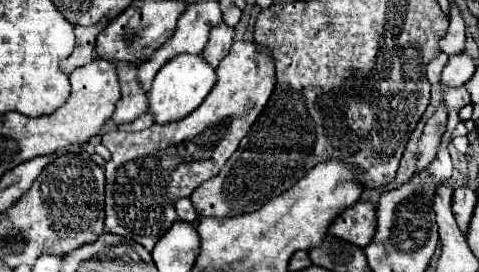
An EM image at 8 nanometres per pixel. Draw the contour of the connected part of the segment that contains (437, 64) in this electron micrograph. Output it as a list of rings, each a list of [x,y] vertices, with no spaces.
[[[439,55],[439,57],[435,57],[435,59],[427,65],[427,79],[429,79],[431,85],[439,83],[439,79],[441,79],[441,71],[443,71],[443,67],[447,65],[447,61],[449,61],[447,55]]]

